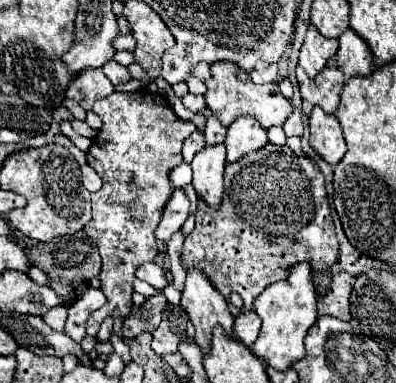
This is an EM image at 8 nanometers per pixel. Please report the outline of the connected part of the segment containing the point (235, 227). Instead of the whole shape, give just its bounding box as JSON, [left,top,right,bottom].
[181,143,339,309]

